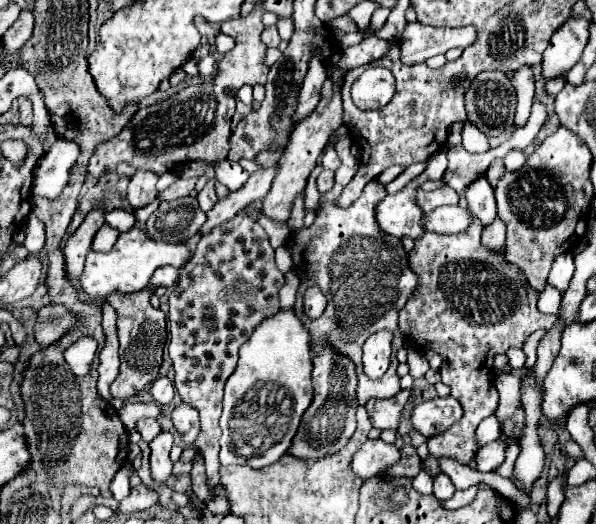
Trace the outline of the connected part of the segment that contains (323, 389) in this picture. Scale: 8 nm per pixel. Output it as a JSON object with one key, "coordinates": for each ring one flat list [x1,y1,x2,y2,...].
{"coordinates":[[312,344,312,352,314,352,314,372,312,372,314,400,302,416,300,428,292,440,292,448,288,448,288,454,300,460,318,460,342,450,356,430,354,412,358,404,356,404,354,364,346,356,332,352,332,348,326,348,326,344]]}

